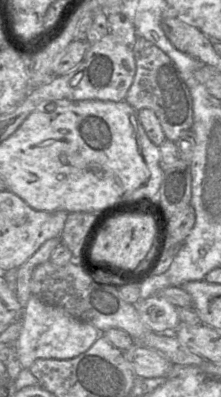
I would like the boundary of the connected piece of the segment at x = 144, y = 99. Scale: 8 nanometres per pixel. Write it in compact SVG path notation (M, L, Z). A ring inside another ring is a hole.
M137 36L132 47L136 74L125 101L135 110L151 109L160 121L167 140L176 142L193 126L193 101L190 91L172 59L152 42Z

